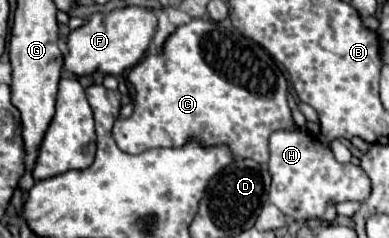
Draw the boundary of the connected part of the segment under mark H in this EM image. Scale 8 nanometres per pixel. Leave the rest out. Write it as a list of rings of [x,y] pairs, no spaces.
[[[279,129],[269,137],[269,173],[273,177],[269,201],[277,205],[287,217],[295,221],[307,221],[323,217],[329,203],[365,201],[369,197],[369,177],[353,163],[339,163],[331,151],[317,143],[303,129]]]

